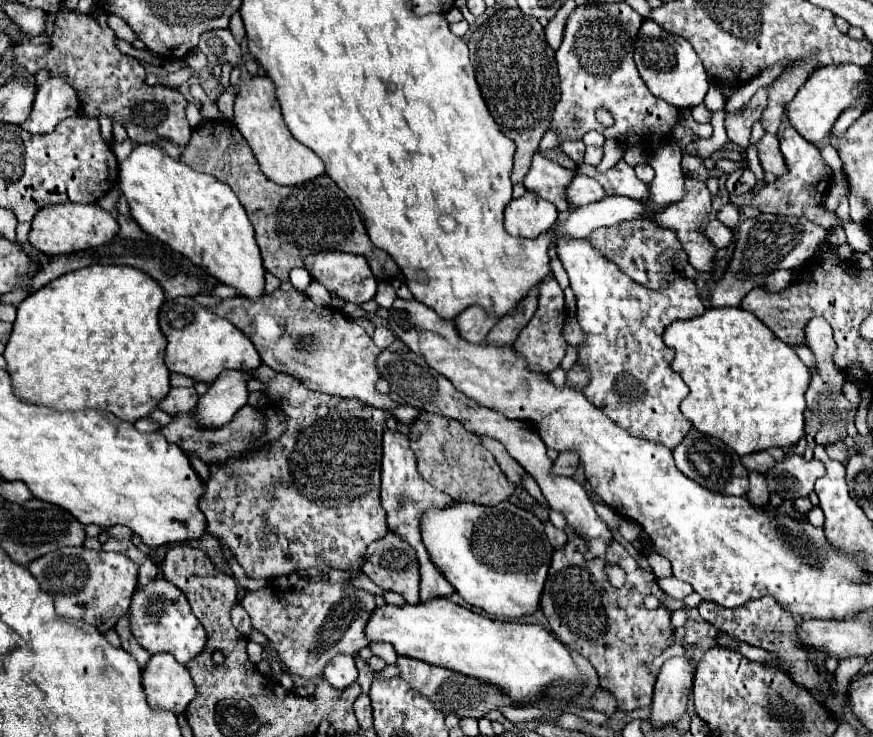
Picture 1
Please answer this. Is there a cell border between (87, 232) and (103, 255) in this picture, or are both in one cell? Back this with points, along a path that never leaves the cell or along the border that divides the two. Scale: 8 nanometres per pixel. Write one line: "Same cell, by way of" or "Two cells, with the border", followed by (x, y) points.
Two cells, with the border (50, 257), (59, 254), (88, 251), (102, 245), (107, 245), (120, 230), (117, 219)

